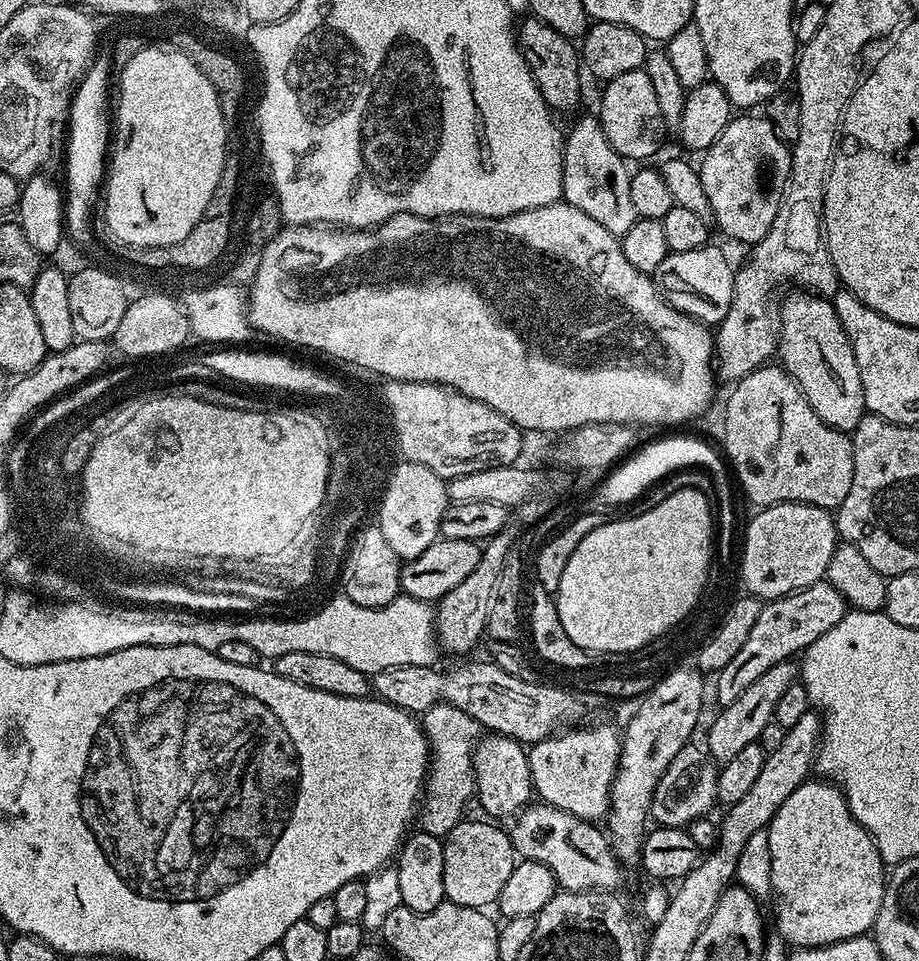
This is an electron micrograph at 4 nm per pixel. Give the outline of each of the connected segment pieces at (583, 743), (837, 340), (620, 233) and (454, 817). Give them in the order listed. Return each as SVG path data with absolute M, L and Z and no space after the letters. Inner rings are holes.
M588 724L585 728L569 727L559 734L553 734L531 745L527 749L530 762L530 778L535 795L541 801L558 810L566 810L583 820L600 822L608 815L612 783L620 765L620 741L622 732L612 724Z
M792 290L788 297L780 304L780 320L778 316L778 364L787 372L788 376L800 387L800 392L810 402L810 406L814 410L814 414L818 414L818 418L822 418L822 422L826 422L831 428L837 428L839 432L853 433L856 431L858 422L866 415L864 407L864 395L862 394L862 378L858 374L858 362L854 358L854 350L850 346L850 338L846 334L846 330L842 326L842 322L838 318L838 314L834 310L831 299L817 296L807 290Z
M595 115L582 117L569 132L566 132L564 136L564 157L562 158L563 203L590 214L590 218L594 218L594 222L606 226L606 230L610 230L610 234L614 234L617 238L624 237L626 230L630 230L630 226L634 226L634 222L638 218L634 210L634 201L630 198L631 181L632 172L629 165L624 157L616 153L614 146L610 146L610 142L600 128L600 121Z
M445 703L430 706L430 710L422 713L422 727L424 735L428 737L428 747L434 763L426 780L426 803L419 813L418 824L420 820L419 827L423 831L443 838L465 819L468 799L473 799L476 776L472 773L472 750L481 739L482 729L479 722L470 718L470 714Z

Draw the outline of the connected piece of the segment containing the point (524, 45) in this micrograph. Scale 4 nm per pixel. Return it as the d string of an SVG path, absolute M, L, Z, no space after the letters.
M535 18L519 21L518 43L520 52L526 58L530 74L548 103L553 113L572 112L580 104L580 76L582 77L582 61L577 48L569 37L558 34L554 26L546 26L546 22Z

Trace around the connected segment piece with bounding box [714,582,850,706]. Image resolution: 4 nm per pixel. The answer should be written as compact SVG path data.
M827 582L812 584L801 592L791 592L788 596L780 596L776 600L767 601L758 614L758 622L750 630L750 638L721 672L715 673L717 705L723 706L734 702L770 666L783 660L792 660L796 655L803 653L805 648L818 642L826 630L834 630L838 622L850 611L850 605L844 596L834 590L834 586Z

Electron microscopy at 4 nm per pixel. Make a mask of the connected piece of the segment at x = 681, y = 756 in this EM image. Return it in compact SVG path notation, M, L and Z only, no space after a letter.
M690 742L678 750L674 762L662 774L658 786L652 795L651 819L657 825L665 828L683 828L696 820L699 816L708 816L712 807L717 807L716 778L718 775L718 764L712 760L707 747Z

